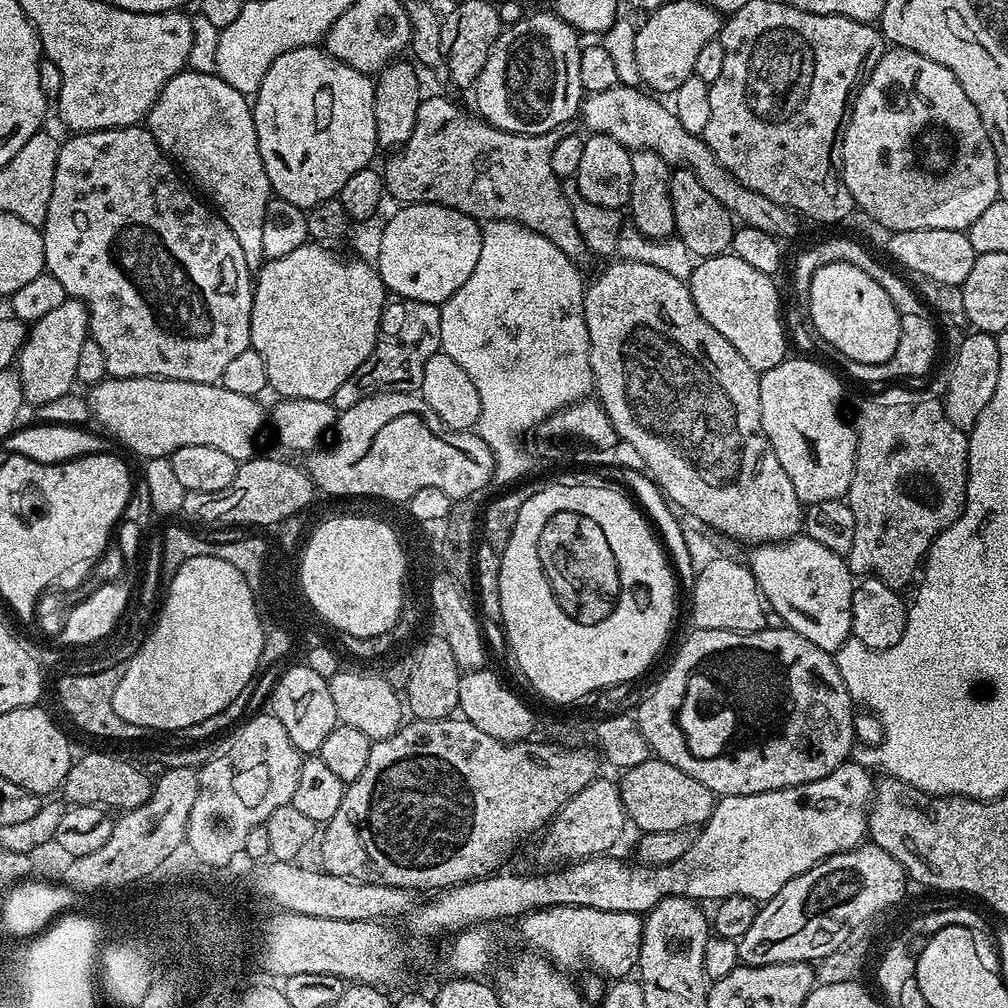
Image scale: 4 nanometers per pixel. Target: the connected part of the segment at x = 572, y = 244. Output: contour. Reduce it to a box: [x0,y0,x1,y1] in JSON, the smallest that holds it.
[382,95,586,258]

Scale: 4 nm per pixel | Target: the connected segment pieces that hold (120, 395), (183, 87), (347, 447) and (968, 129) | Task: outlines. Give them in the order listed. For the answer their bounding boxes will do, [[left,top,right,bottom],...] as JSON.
[[86,376,266,462],[146,70,274,274],[306,392,496,502],[842,46,1000,233]]

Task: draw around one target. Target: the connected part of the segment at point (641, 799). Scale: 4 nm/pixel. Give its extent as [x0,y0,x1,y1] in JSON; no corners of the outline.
[618,760,717,833]

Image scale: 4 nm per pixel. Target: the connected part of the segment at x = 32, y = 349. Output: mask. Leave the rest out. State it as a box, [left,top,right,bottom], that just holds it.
[18,298,89,406]

